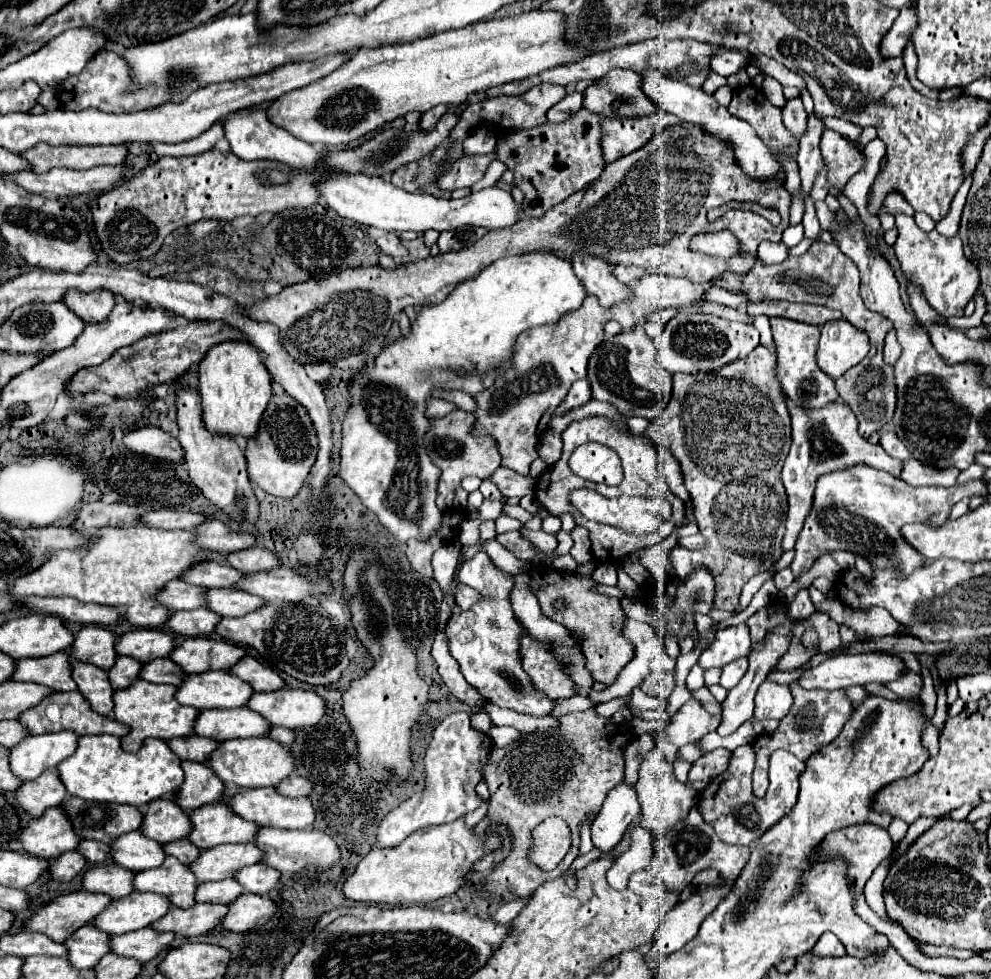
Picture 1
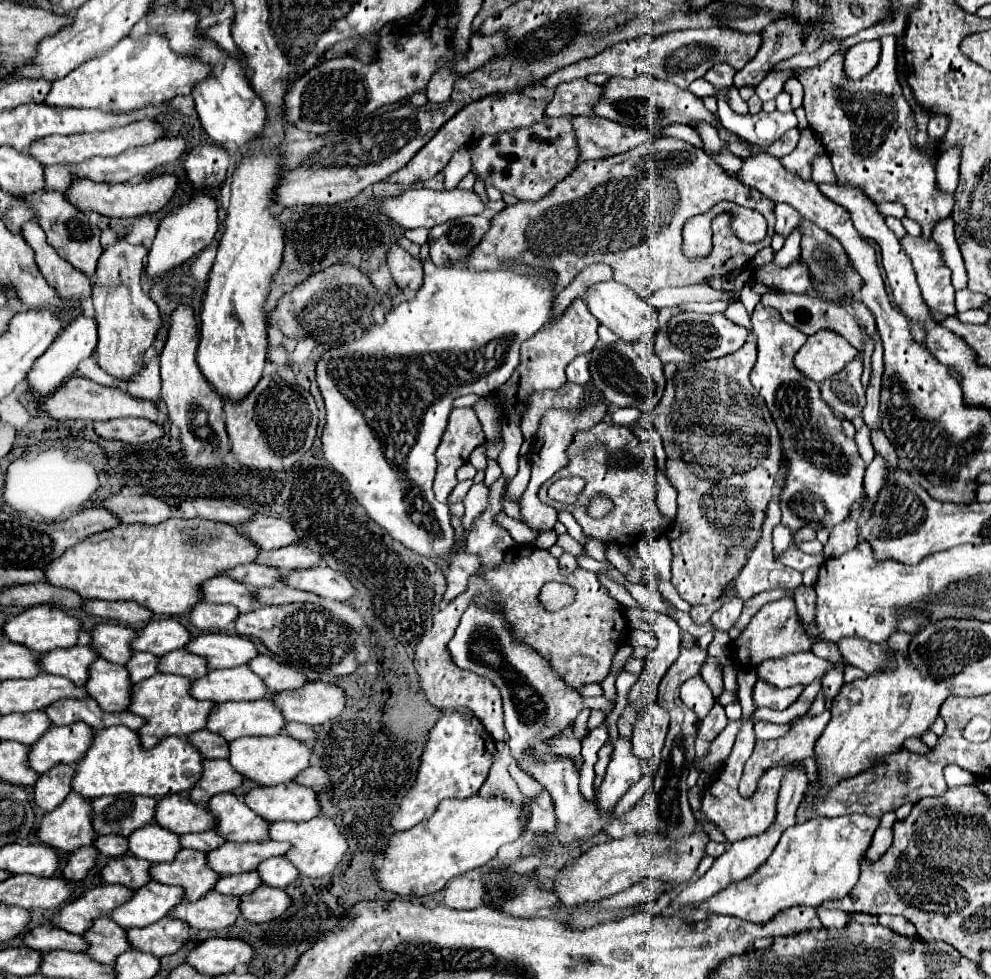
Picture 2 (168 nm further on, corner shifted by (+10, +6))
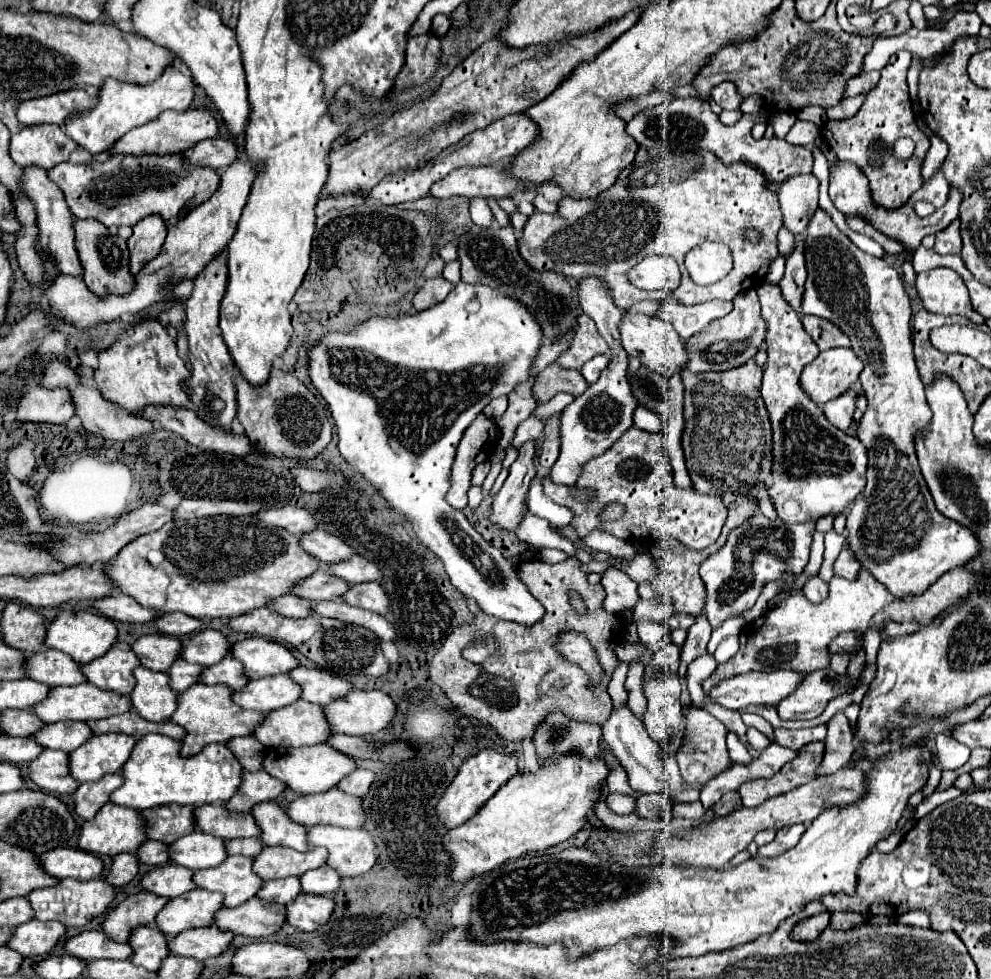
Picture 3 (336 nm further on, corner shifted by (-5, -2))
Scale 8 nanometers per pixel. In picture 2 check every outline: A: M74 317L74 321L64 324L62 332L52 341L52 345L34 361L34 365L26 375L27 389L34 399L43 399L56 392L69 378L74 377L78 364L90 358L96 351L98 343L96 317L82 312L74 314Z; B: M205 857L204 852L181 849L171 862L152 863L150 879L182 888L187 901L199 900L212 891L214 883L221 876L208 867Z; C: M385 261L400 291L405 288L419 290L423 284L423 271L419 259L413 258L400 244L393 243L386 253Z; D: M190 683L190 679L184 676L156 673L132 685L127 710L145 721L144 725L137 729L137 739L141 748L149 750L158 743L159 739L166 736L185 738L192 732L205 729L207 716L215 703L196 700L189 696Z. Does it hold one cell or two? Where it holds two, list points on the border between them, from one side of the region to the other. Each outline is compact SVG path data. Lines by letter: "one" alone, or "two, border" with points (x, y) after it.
A: one
B: one
C: one
D: one

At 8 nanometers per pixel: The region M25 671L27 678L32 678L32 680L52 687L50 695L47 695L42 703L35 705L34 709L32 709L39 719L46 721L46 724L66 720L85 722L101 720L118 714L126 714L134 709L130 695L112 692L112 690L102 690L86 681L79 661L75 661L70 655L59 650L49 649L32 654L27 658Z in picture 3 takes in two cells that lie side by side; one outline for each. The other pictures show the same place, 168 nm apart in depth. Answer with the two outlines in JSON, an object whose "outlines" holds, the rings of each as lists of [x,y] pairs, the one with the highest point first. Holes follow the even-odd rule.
{"outlines":[[[[54,649],[40,651],[28,657],[25,671],[27,678],[51,687],[76,686],[86,681],[79,661]]],[[[85,681],[84,684],[76,686],[52,687],[50,695],[47,695],[47,698],[42,700],[42,703],[35,705],[32,711],[39,719],[46,721],[46,724],[54,724],[66,720],[85,722],[101,720],[118,714],[126,714],[133,709],[130,695],[112,692],[112,690],[102,690],[89,681]]]]}

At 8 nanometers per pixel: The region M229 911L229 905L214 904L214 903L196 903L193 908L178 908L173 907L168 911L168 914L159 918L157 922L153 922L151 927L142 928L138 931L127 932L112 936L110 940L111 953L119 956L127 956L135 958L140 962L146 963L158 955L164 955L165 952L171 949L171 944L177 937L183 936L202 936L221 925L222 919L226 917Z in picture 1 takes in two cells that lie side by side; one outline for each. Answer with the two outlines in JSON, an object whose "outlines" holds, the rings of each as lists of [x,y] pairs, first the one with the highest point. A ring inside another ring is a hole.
{"outlines":[[[[196,903],[193,908],[173,907],[168,914],[151,924],[159,932],[174,932],[177,937],[202,936],[221,925],[229,905]]],[[[151,927],[142,928],[127,934],[112,936],[111,953],[146,963],[169,951],[172,941],[176,938],[177,934],[174,932],[159,932]]]]}

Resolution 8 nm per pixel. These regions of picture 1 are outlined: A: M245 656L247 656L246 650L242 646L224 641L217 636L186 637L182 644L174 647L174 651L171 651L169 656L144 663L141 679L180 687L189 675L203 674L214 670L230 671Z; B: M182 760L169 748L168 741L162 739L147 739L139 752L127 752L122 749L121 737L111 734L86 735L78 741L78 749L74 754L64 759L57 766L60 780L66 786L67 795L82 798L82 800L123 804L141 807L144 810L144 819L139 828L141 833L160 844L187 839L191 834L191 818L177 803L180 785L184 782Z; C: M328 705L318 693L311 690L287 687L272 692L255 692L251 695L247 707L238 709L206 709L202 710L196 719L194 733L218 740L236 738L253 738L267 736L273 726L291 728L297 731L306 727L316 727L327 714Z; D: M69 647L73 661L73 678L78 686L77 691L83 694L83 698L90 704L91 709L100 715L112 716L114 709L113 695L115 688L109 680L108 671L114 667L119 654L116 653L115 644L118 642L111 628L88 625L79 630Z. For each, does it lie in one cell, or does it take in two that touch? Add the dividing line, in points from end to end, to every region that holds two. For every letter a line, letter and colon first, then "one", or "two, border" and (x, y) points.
A: two, border (167, 657), (180, 667), (187, 676)
B: two, border (173, 796), (162, 796), (157, 800), (150, 801), (143, 808)
C: two, border (246, 707), (257, 711), (272, 726)
D: two, border (74, 660), (93, 663), (107, 671)

